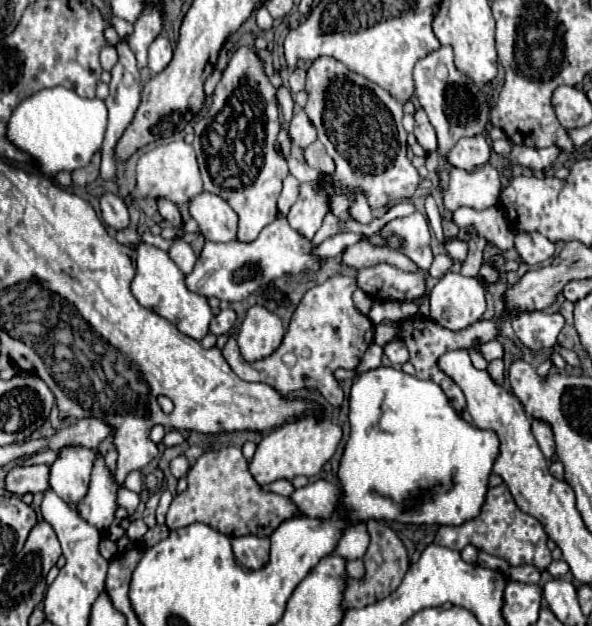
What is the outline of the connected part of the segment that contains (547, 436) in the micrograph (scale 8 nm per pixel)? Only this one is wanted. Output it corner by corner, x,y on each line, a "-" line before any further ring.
534,418
532,420
532,434
534,434
542,454
550,460
554,454
554,434
552,434
552,428
548,426
548,422

